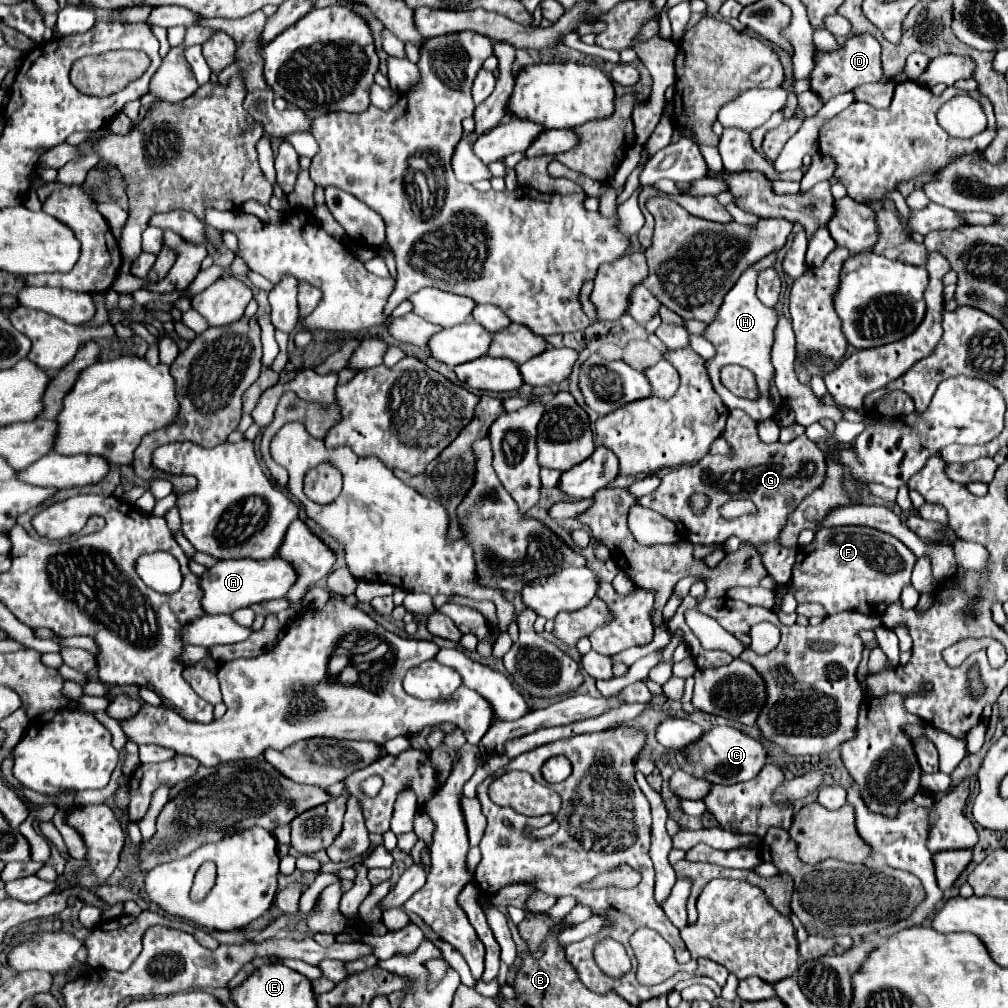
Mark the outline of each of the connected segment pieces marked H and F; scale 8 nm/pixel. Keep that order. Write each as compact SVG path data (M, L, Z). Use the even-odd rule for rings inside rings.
M772 251L770 255L762 257L752 267L748 267L748 271L744 271L744 275L740 275L736 285L724 297L724 303L720 307L720 315L716 315L716 319L708 325L708 331L706 331L706 339L716 347L716 357L706 361L706 367L708 367L708 373L710 373L710 379L712 379L716 393L722 397L722 401L728 409L742 409L756 423L772 419L780 411L780 407L774 405L774 399L770 393L770 387L774 381L774 365L772 365L770 351L772 351L772 343L774 343L774 329L778 323L778 315L774 309L764 307L756 297L758 273L768 269L768 267L774 267L776 259L778 259L778 251ZM724 365L740 365L740 367L750 369L756 377L760 397L758 399L742 399L742 397L736 397L734 393L730 393L720 381L720 369Z
M822 527L814 541L798 551L798 563L788 585L776 585L774 607L780 611L782 597L792 593L798 603L820 603L832 613L856 611L862 615L878 615L890 603L900 601L902 589L910 583L916 555L896 537L870 527Z

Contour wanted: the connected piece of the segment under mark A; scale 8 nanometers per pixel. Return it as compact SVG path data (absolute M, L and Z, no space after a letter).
M282 557L272 559L228 559L218 561L200 577L204 589L202 607L206 613L234 613L240 607L250 607L254 603L282 599L288 589L296 583L296 569Z

